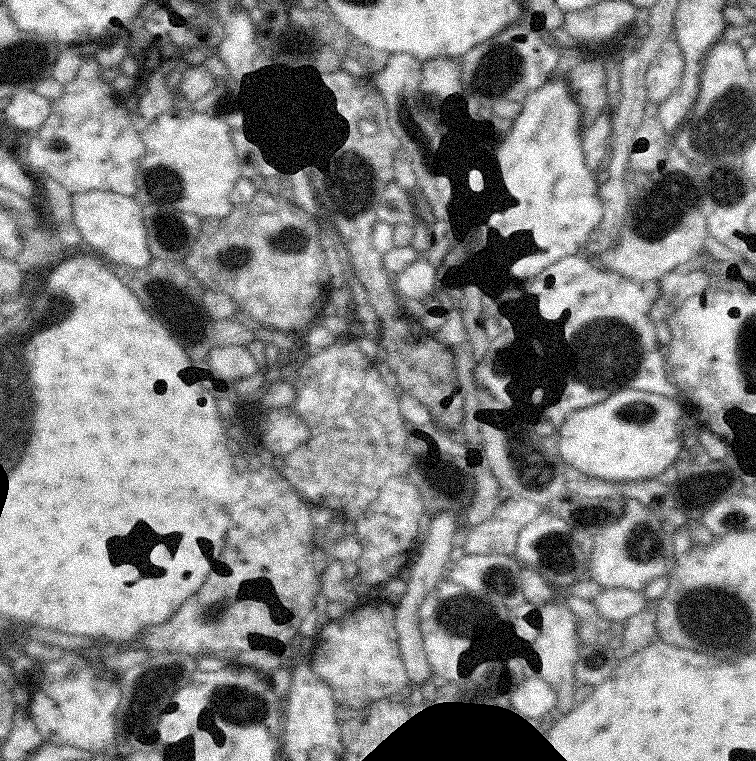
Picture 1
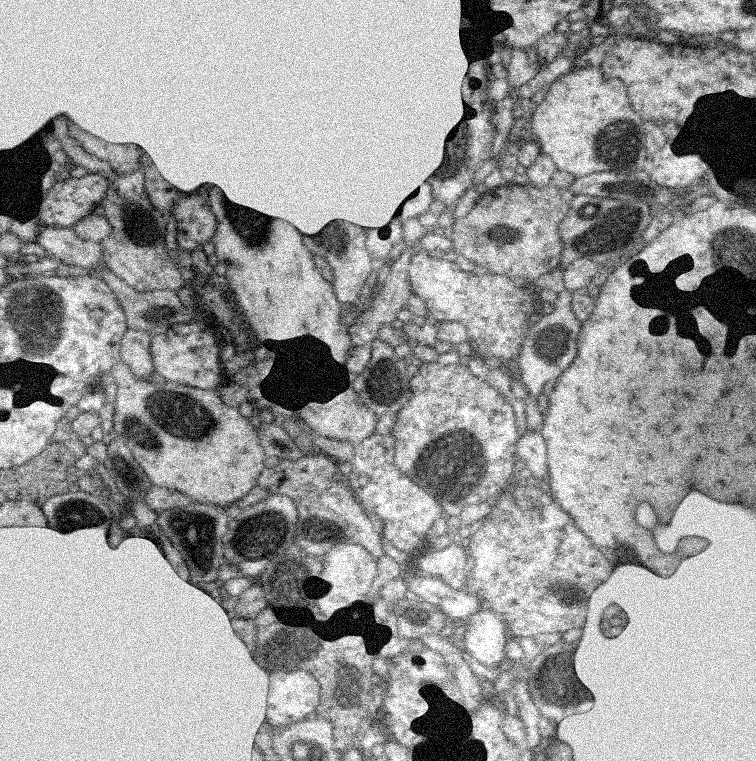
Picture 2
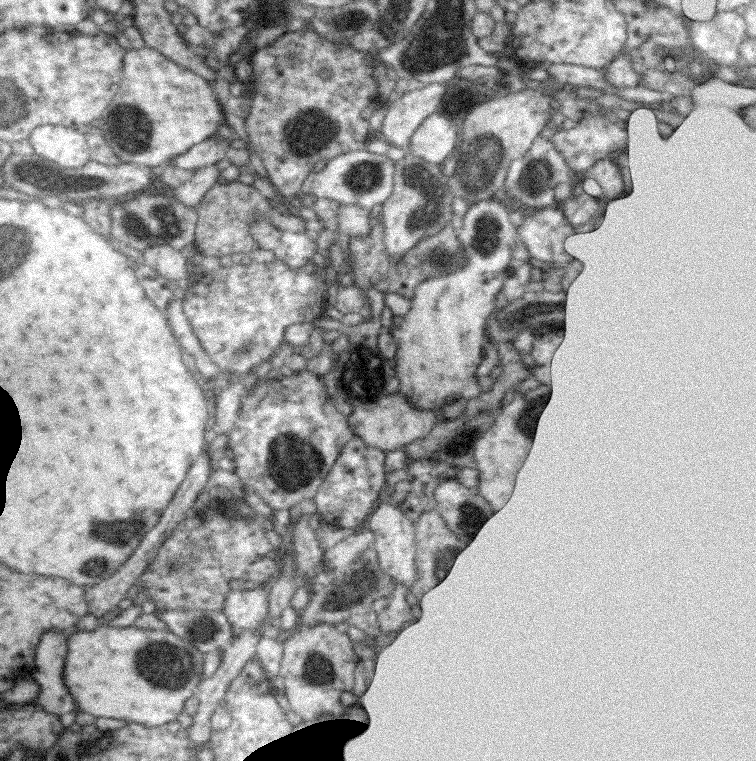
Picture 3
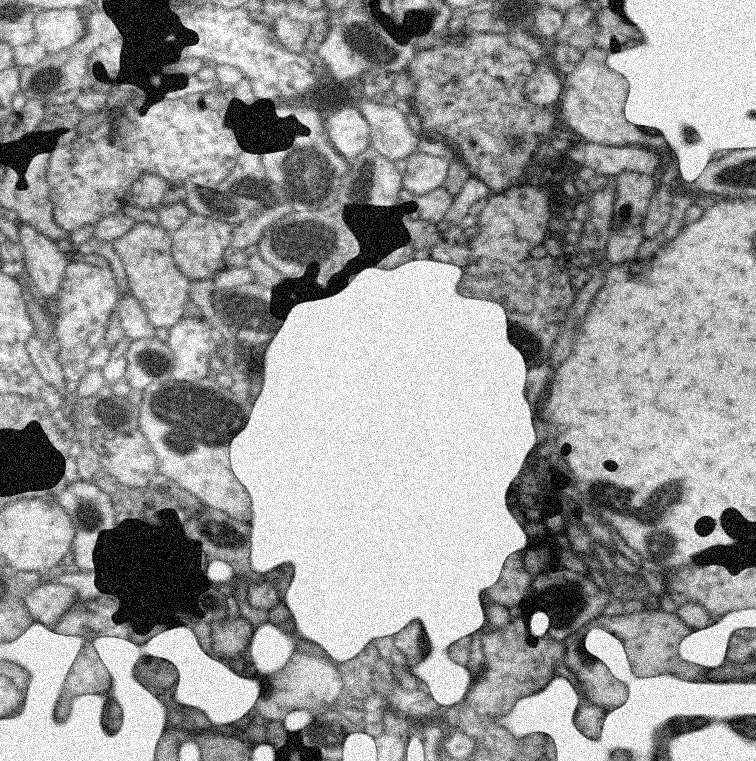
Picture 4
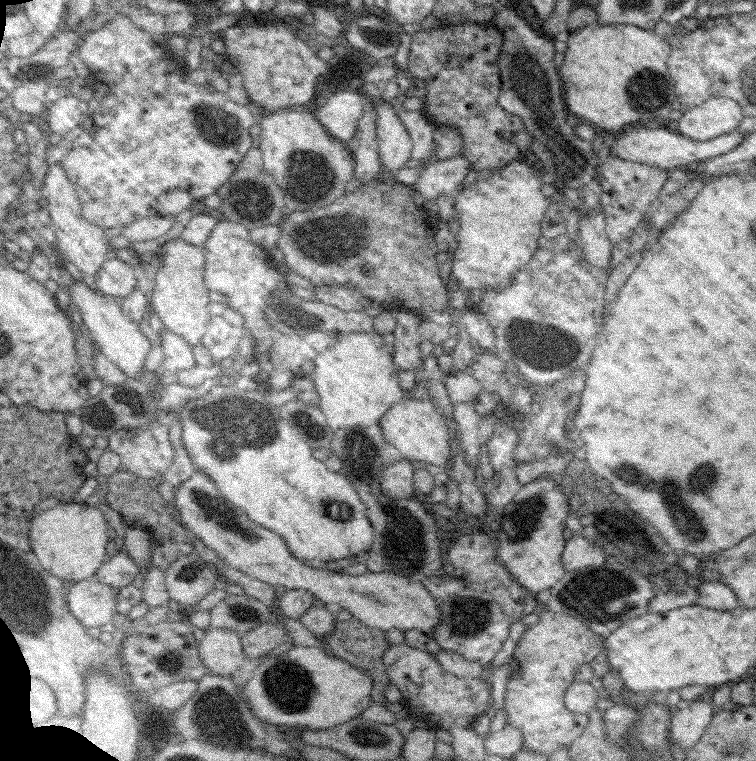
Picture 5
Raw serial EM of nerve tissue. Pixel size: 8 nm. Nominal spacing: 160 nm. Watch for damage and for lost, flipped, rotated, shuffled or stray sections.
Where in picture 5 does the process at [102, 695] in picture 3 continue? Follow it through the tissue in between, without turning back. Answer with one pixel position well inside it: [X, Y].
[663, 651]

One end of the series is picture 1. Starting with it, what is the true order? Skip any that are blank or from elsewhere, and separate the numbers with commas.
1, 2, 3, 4, 5

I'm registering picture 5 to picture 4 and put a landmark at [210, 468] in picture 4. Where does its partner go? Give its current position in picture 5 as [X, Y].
[226, 473]

